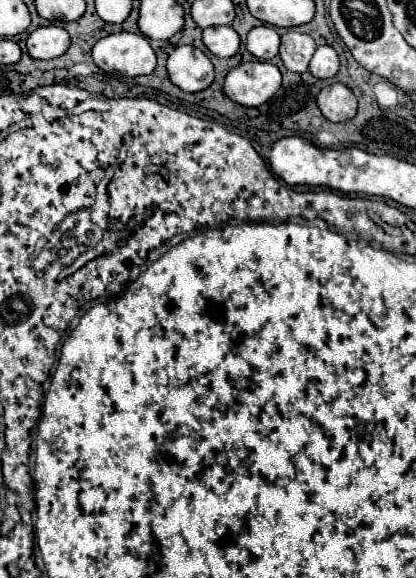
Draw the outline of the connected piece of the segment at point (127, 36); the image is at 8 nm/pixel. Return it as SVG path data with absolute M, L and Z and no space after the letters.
M132 32L110 34L98 40L92 48L92 58L106 74L116 72L130 78L152 74L156 68L156 54L150 42Z

